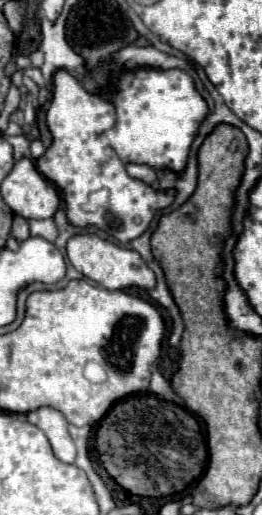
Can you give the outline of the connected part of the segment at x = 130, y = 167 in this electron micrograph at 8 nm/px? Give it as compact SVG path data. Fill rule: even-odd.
M127 164L127 172L129 172L129 176L143 180L147 184L153 184L157 178L157 172L147 164Z

